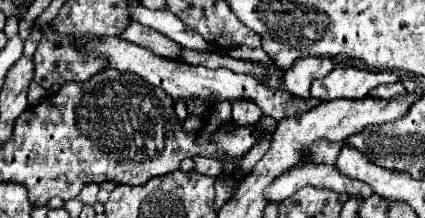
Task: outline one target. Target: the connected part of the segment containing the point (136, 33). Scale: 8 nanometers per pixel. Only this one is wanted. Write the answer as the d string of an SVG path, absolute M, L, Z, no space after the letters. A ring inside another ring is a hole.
M130 23L126 27L126 31L122 33L122 39L130 41L130 43L136 43L140 47L146 47L150 51L154 51L156 55L162 55L166 59L178 59L178 61L184 61L182 59L182 47L174 41L170 41L170 37L150 29L150 27L144 27L140 23Z

